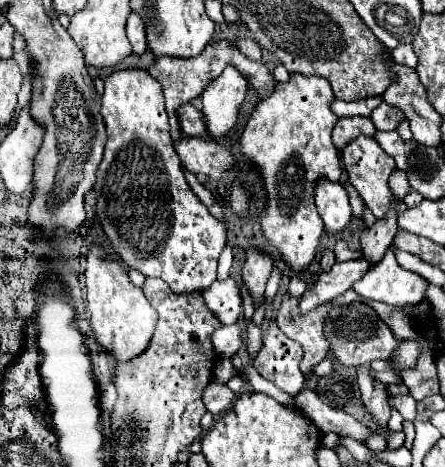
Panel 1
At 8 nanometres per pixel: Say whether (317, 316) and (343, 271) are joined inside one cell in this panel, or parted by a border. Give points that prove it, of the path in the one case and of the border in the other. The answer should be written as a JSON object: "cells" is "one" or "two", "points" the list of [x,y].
{"cells":"two","points":[[301,296],[302,300],[299,306],[302,313],[307,313],[319,304],[342,296]]}

